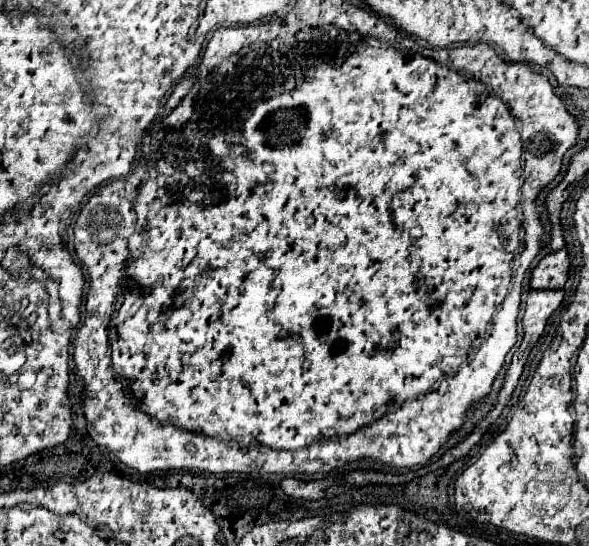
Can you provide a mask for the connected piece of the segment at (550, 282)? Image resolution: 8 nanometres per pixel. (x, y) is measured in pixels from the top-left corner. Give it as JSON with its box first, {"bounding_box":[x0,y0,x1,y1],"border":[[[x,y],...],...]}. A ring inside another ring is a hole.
{"bounding_box":[529,250,569,290],"border":[[[567,250],[551,252],[531,272],[529,286],[533,290],[557,290],[557,288],[563,288],[563,284],[567,282],[567,272],[569,272]]]}

